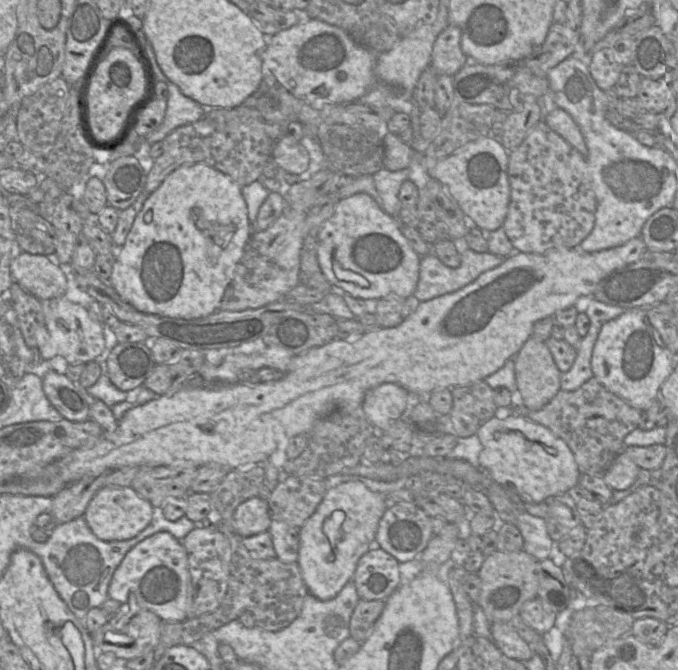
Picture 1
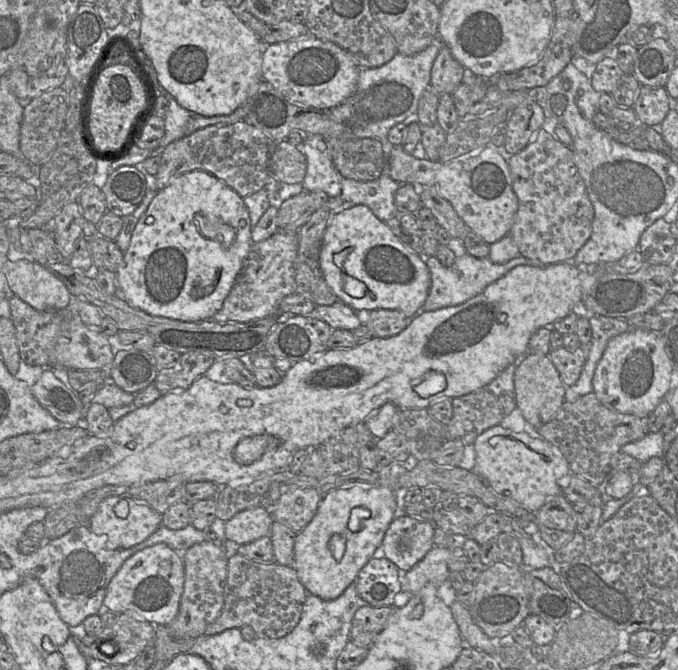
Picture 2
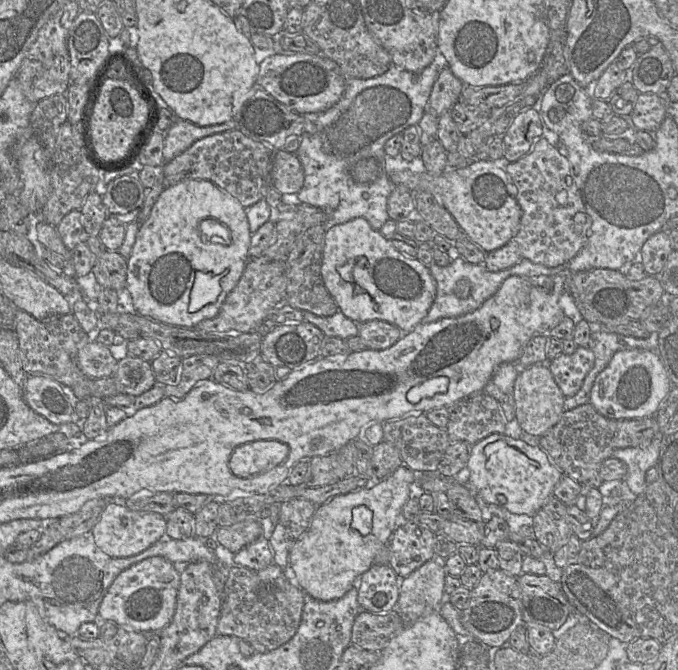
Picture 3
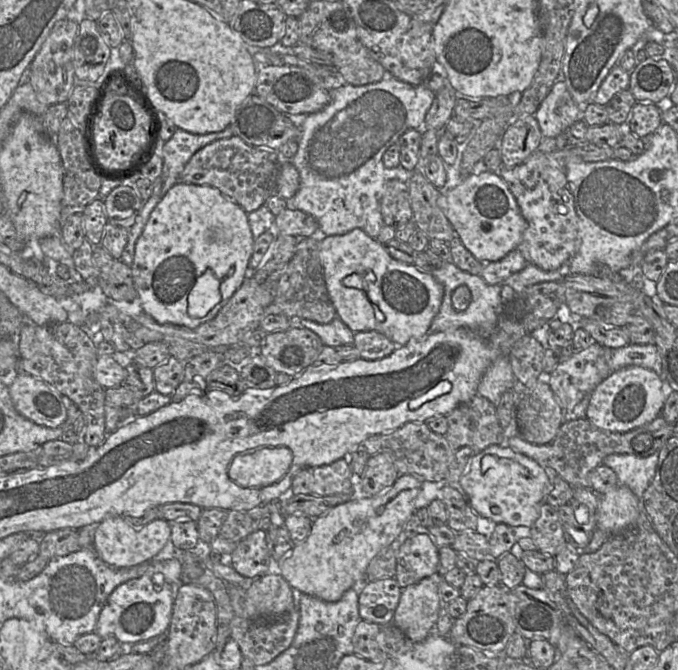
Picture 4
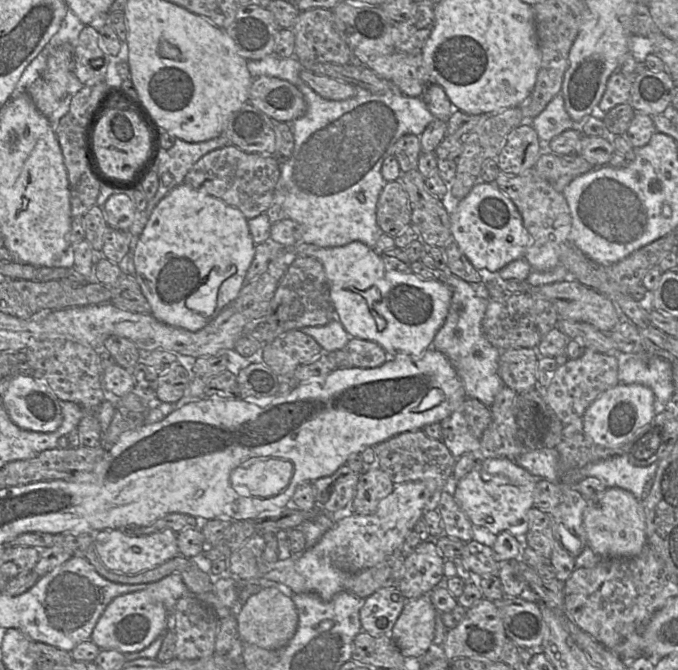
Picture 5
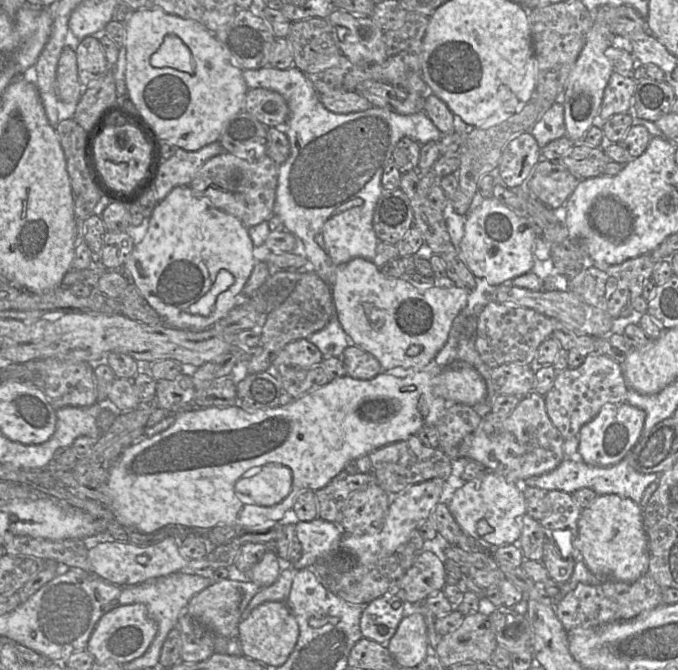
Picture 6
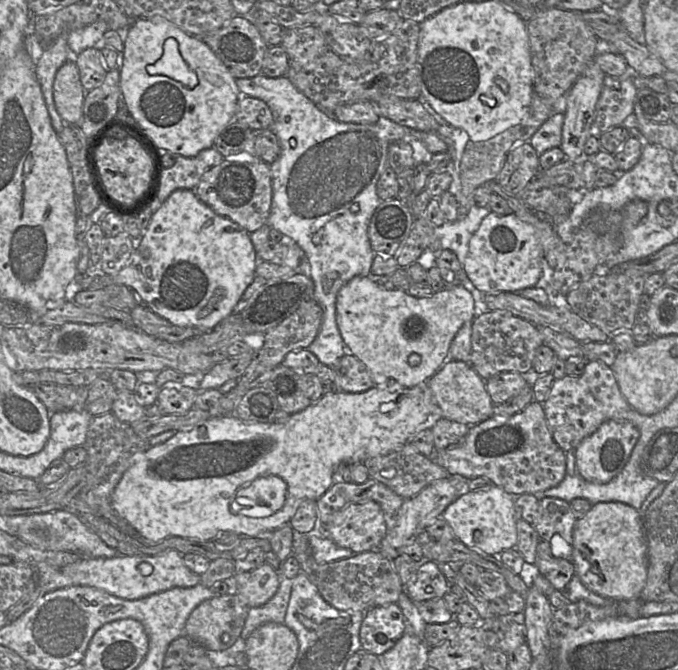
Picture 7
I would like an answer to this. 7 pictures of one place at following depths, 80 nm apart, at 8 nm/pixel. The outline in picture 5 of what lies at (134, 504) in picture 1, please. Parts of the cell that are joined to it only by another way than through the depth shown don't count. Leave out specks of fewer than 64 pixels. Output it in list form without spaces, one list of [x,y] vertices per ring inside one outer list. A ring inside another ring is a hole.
[[[170,528],[147,535],[134,535],[123,529],[100,530],[95,538],[95,548],[107,569],[126,574],[154,569],[179,554],[177,534]]]

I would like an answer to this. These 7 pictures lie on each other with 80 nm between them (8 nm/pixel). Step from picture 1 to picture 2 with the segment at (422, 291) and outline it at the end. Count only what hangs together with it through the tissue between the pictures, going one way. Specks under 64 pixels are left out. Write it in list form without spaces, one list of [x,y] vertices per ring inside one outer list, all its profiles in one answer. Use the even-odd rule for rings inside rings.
[[[457,245],[456,248],[456,259],[451,267],[445,267],[437,259],[437,257],[430,256],[425,258],[425,263],[429,269],[431,277],[431,285],[429,293],[425,303],[419,311],[434,311],[440,308],[449,306],[456,306],[466,302],[472,297],[481,293],[489,284],[495,282],[508,271],[518,265],[532,265],[532,266],[543,266],[549,264],[542,264],[537,259],[525,258],[518,254],[516,258],[503,264],[495,264],[490,261],[487,257],[476,258],[469,255],[464,251],[461,245]]]

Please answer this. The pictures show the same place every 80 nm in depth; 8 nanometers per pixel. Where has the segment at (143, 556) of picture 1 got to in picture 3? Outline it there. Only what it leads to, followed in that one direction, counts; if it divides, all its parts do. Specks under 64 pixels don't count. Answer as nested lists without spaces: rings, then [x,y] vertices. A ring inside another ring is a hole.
[[[152,556],[123,570],[109,586],[99,607],[99,620],[112,620],[145,634],[156,634],[171,621],[176,607],[180,572],[162,556]]]

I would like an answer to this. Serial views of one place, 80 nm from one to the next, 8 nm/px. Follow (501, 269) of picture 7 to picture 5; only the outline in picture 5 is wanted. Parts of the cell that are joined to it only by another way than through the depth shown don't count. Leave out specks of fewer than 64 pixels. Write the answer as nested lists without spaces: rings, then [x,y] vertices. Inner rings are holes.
[[[476,183],[469,194],[457,202],[449,222],[452,239],[477,271],[486,269],[496,273],[508,263],[522,259],[529,247],[529,233],[518,209],[495,183]]]

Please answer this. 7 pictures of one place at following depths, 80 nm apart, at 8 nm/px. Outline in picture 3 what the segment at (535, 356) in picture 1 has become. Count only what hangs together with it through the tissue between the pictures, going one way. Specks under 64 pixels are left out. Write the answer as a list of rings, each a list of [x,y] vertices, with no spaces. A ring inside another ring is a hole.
[[[547,362],[520,370],[514,382],[512,397],[515,404],[515,419],[526,433],[533,436],[545,435],[556,425],[563,413],[565,397],[557,386]]]

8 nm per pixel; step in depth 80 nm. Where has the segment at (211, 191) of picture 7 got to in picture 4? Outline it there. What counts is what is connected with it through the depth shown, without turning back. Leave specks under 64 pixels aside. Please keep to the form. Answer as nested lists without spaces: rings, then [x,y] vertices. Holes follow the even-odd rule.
[[[233,135],[216,140],[197,151],[186,164],[178,182],[215,187],[248,214],[265,205],[275,193],[281,162],[277,152],[251,146]]]

